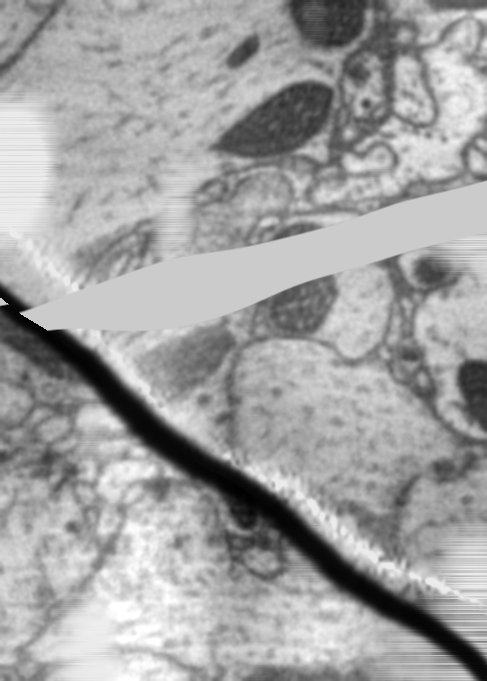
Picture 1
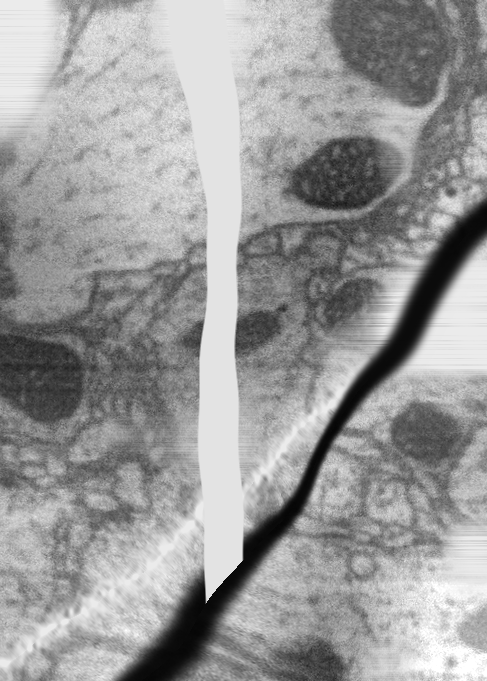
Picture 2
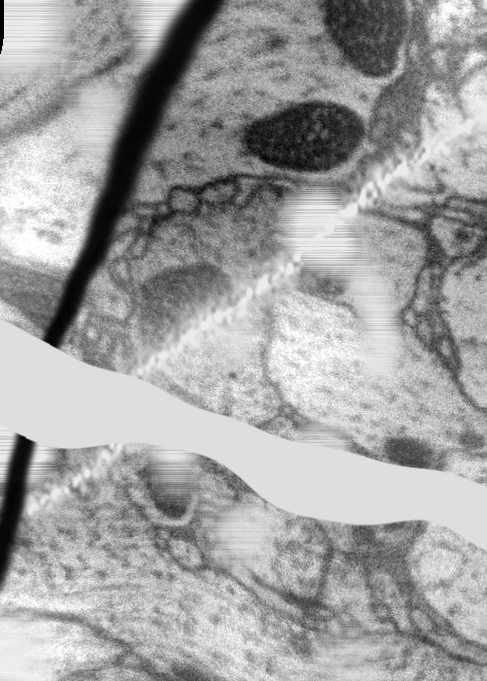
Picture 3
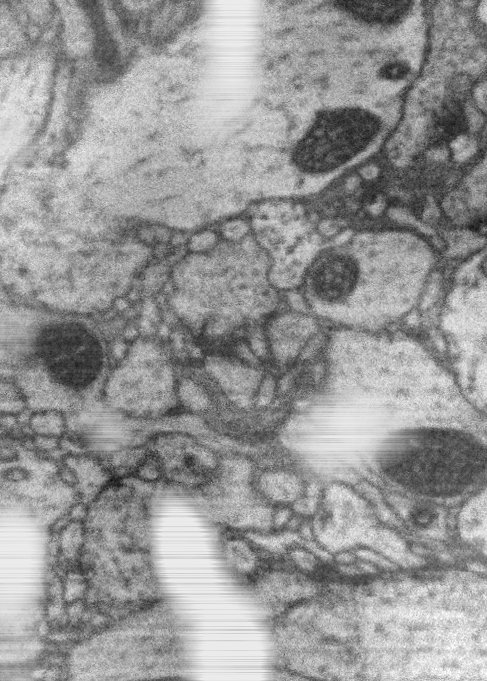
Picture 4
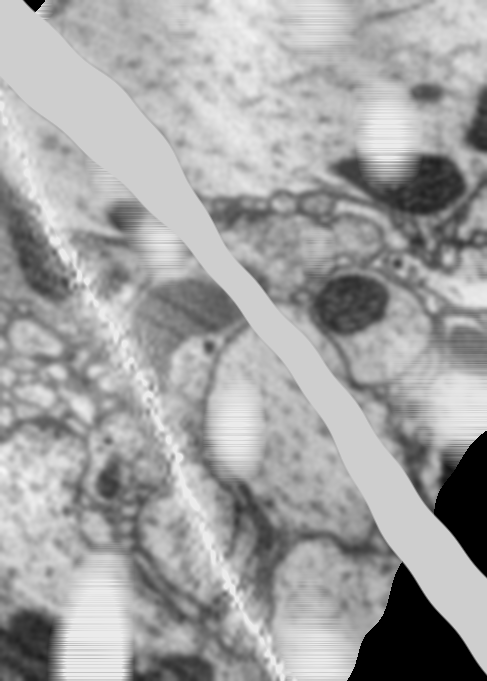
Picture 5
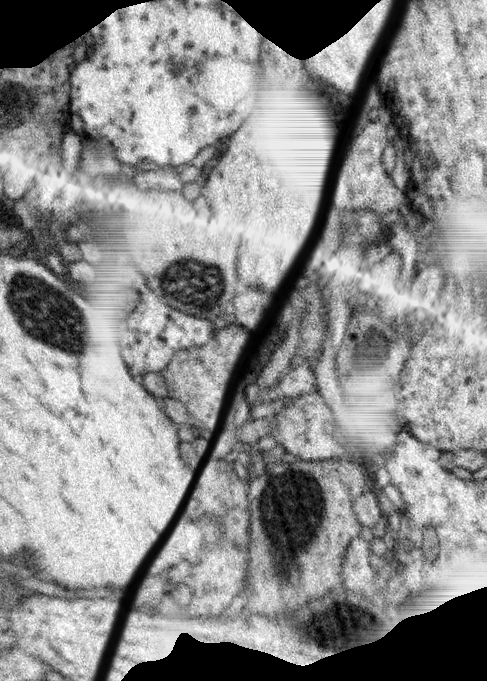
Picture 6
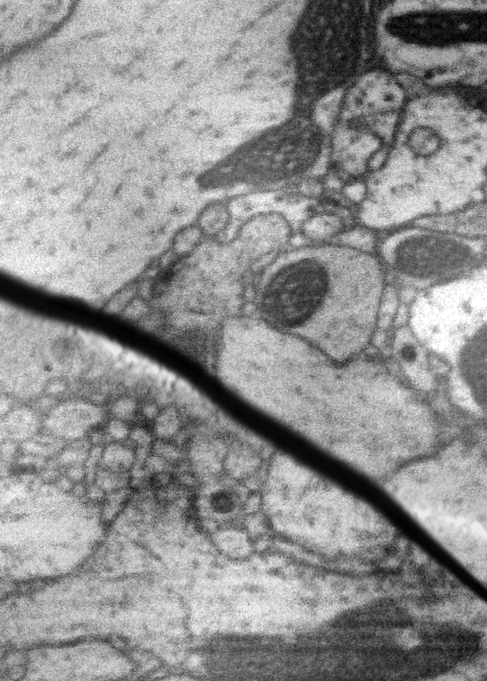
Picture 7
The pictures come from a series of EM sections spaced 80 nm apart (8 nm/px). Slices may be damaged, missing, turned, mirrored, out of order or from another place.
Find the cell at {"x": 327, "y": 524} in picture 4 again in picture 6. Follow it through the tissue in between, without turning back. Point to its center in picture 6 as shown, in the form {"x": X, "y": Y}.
{"x": 362, "y": 181}

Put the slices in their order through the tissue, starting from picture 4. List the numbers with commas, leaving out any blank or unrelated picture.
4, 6, 2, 3, 1, 5, 7

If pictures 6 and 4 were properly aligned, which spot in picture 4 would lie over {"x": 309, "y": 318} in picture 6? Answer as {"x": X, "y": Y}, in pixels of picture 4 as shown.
{"x": 241, "y": 421}

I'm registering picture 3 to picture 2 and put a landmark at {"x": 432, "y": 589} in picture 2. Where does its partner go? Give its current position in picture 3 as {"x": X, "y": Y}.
{"x": 386, "y": 678}

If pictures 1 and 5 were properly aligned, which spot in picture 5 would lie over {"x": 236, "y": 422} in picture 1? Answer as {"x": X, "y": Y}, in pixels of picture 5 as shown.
{"x": 219, "y": 385}

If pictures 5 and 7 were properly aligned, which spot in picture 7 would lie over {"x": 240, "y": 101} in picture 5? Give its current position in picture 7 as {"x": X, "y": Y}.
{"x": 95, "y": 184}

